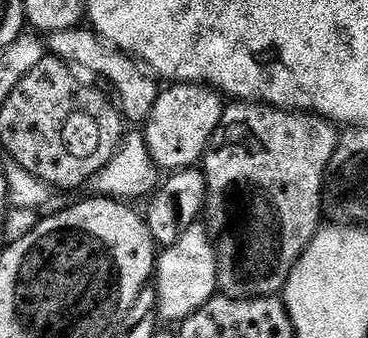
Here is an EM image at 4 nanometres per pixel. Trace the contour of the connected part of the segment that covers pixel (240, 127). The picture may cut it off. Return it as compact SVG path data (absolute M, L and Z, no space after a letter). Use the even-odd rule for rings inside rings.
M246 101L232 102L224 110L223 126L213 140L213 149L201 160L207 181L206 226L223 227L219 239L217 235L219 275L231 275L235 271L235 279L243 279L243 291L263 291L268 297L282 292L291 270L299 264L303 250L321 226L325 215L323 182L340 138L336 124L314 113L284 111L281 107Z

